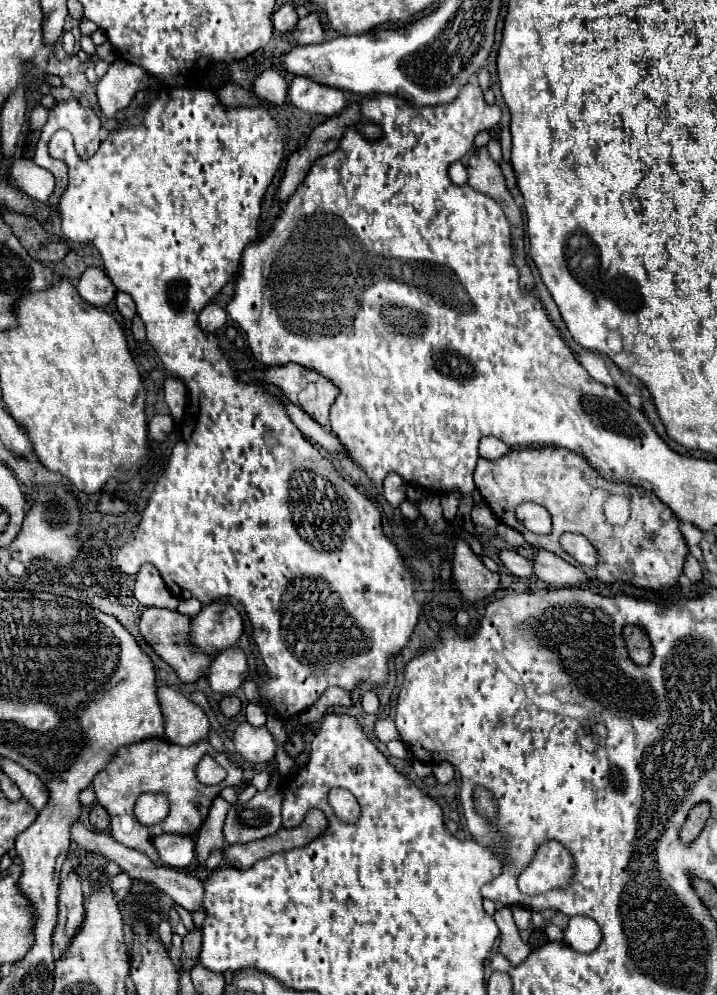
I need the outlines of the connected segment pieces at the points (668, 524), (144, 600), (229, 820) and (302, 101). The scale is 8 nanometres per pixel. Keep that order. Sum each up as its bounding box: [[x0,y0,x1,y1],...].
[[474,448,688,588],[134,564,178,610],[224,778,282,844],[288,78,346,116]]

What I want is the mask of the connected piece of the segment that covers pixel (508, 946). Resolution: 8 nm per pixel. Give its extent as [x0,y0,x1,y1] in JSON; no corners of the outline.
[494,906,530,966]

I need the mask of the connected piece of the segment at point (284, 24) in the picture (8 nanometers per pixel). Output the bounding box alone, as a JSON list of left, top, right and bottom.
[272,4,298,34]

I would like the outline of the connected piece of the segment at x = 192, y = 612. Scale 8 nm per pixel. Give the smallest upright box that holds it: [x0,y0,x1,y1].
[178,598,202,616]

